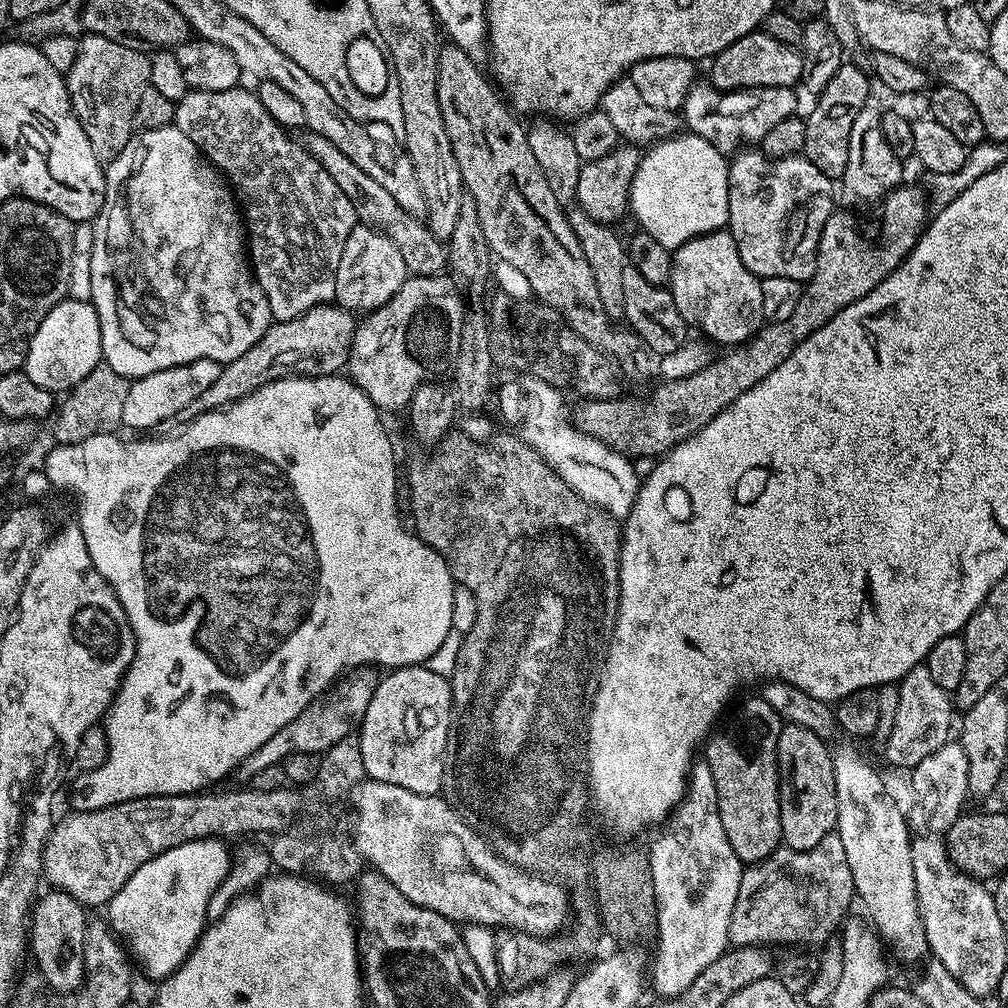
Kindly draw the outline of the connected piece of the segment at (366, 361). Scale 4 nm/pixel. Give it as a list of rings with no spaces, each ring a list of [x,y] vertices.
[[[409,275],[404,285],[394,294],[394,298],[387,300],[381,308],[367,313],[356,325],[349,348],[346,372],[367,394],[370,402],[385,413],[396,412],[399,408],[400,411],[407,409],[408,403],[414,398],[414,390],[418,390],[422,382],[439,381],[444,375],[447,377],[456,365],[466,304],[460,301],[458,293],[452,292],[446,281],[440,279],[439,275]]]

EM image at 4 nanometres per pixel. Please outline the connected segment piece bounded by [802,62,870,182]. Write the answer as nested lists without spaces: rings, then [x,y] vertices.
[[[845,62],[841,64],[838,74],[830,78],[826,90],[822,90],[815,97],[812,113],[806,116],[806,142],[802,155],[822,174],[826,174],[832,181],[841,179],[846,170],[846,158],[850,158],[850,126],[854,126],[856,112],[862,110],[864,103],[870,99],[868,92],[869,73],[859,68],[856,64]]]

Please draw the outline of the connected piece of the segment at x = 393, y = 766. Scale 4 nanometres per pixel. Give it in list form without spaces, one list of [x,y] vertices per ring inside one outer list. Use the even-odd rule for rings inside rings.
[[[412,664],[408,668],[394,668],[379,677],[374,698],[366,706],[366,714],[358,729],[361,760],[365,777],[394,786],[402,786],[414,794],[437,795],[444,787],[444,769],[447,746],[444,734],[447,717],[452,713],[452,686],[449,678],[439,676],[424,664]]]

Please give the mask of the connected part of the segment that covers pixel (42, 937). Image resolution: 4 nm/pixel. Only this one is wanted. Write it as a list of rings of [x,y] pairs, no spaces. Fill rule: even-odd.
[[[48,890],[42,896],[30,908],[30,923],[26,928],[30,956],[36,959],[40,967],[39,975],[47,987],[49,984],[56,992],[72,994],[84,983],[83,936],[87,926],[86,908],[70,894],[59,890]]]

